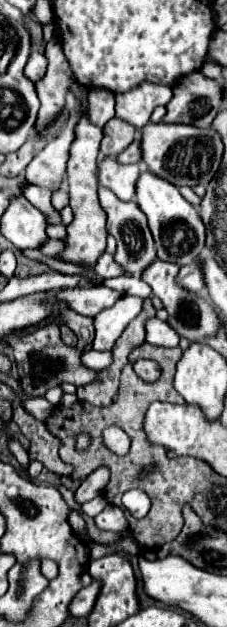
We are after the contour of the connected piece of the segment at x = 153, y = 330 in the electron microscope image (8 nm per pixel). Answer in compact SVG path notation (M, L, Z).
M151 317L145 321L145 331L147 331L147 343L159 345L159 347L177 347L179 345L179 335L171 325L165 321Z

